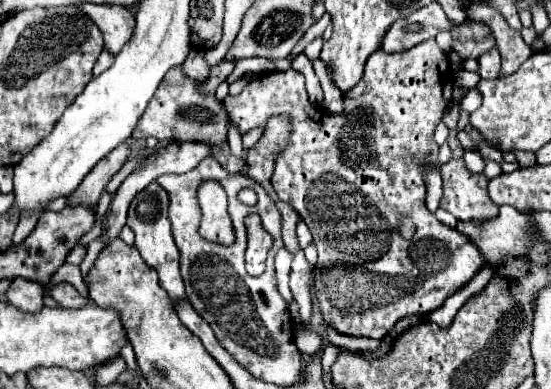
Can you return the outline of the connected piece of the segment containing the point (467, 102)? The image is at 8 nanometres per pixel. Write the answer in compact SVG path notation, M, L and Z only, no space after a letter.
M477 87L469 89L469 93L463 97L463 101L461 101L459 107L461 107L463 111L469 111L469 113L481 107L481 93L477 93Z

